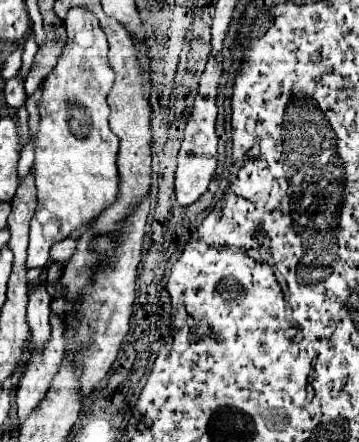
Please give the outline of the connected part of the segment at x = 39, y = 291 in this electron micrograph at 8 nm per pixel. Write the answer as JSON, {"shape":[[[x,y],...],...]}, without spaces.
{"shape":[[[38,282],[28,296],[28,310],[26,310],[26,320],[30,326],[30,336],[34,342],[34,350],[42,350],[46,340],[50,338],[50,294],[44,288],[46,282]]]}

